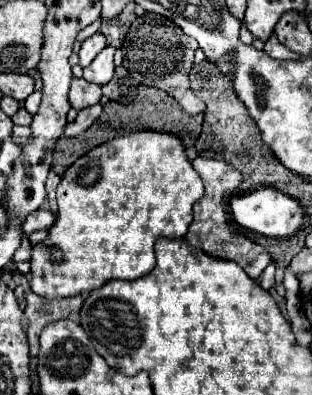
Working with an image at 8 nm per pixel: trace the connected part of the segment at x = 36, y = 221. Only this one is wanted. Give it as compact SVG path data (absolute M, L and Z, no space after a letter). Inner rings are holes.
M39 208L39 210L35 210L31 216L27 216L27 220L25 220L25 224L23 224L23 230L25 230L25 234L31 234L31 232L43 230L43 228L47 230L53 222L55 222L55 216L53 216L49 210Z

